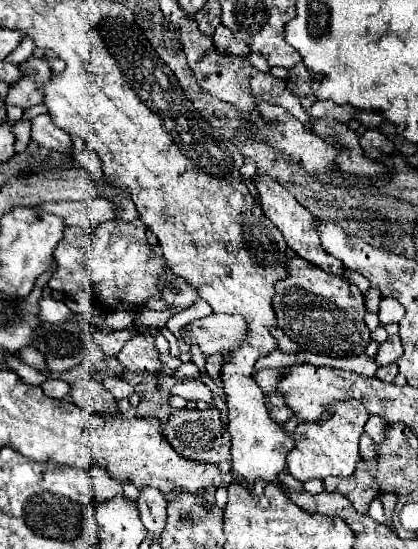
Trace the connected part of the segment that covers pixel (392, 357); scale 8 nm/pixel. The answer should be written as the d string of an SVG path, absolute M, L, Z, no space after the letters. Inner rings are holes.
M388 337L384 343L380 343L380 349L376 353L376 363L378 365L390 365L394 361L398 361L398 357L402 357L402 343L400 337Z

